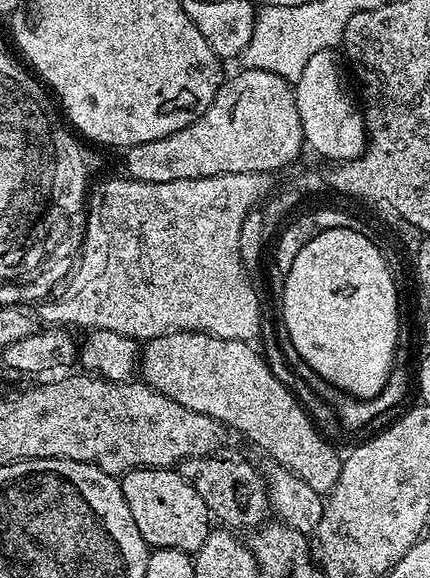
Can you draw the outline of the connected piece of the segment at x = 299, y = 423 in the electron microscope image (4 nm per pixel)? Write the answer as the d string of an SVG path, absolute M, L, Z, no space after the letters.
M170 332L142 345L137 372L142 383L165 394L165 398L181 402L181 406L197 414L205 414L228 429L236 428L241 435L248 436L261 451L268 452L275 459L273 461L276 465L287 468L297 478L307 482L313 490L322 494L330 492L341 474L341 456L335 453L334 446L326 440L328 437L320 431L316 421L311 419L299 397L282 379L275 377L274 370L251 347L246 340L217 338L204 332Z

